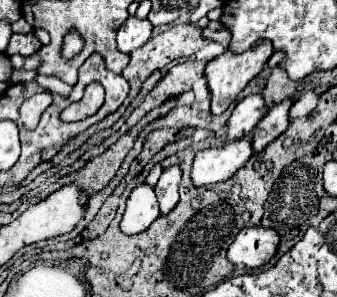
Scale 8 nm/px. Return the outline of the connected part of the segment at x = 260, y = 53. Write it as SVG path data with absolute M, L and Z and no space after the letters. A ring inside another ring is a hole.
M261 41L243 53L225 51L223 55L211 59L205 67L207 85L211 91L211 111L221 115L237 99L243 87L253 79L269 57L273 55L273 43Z

